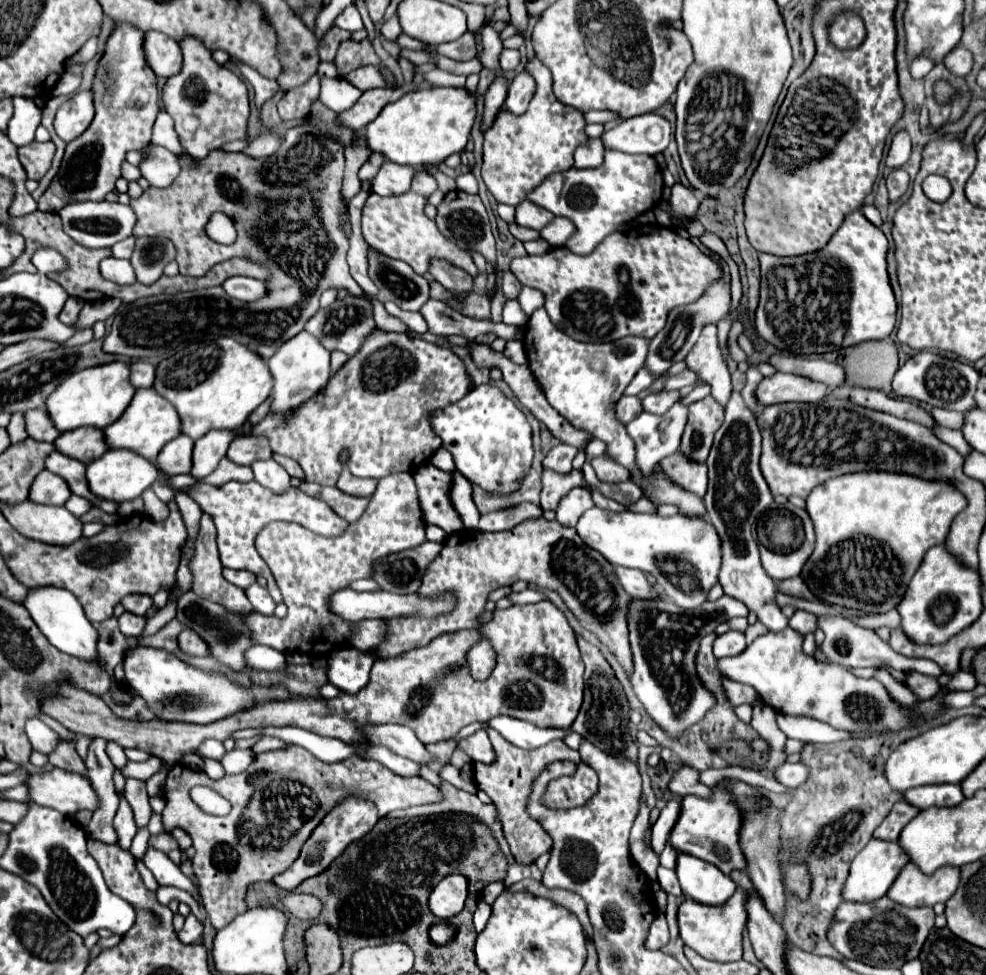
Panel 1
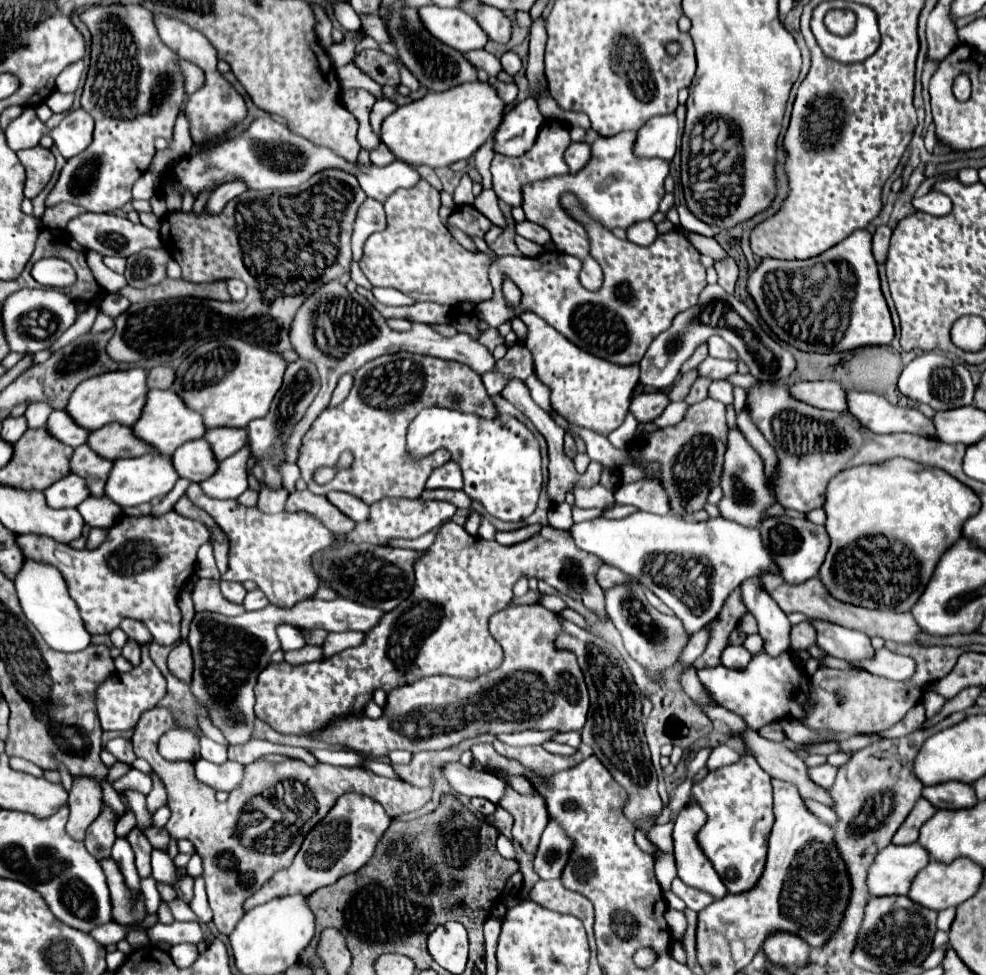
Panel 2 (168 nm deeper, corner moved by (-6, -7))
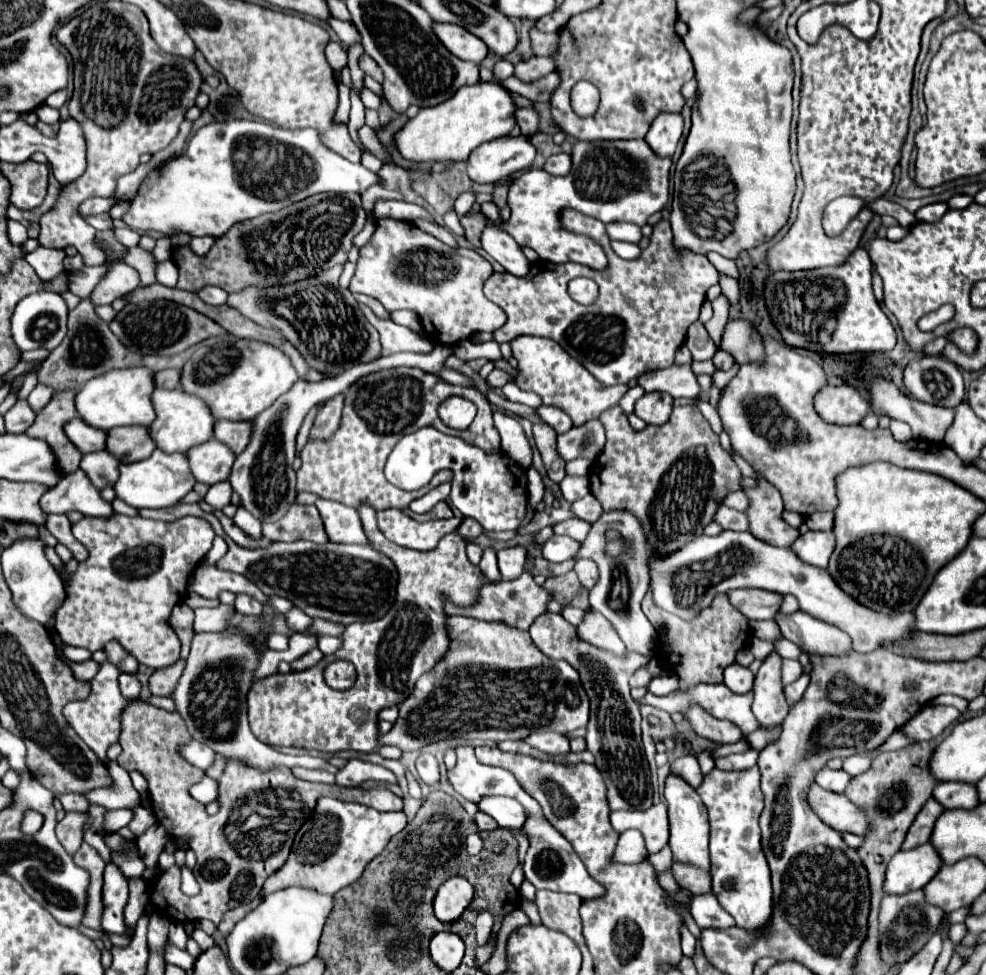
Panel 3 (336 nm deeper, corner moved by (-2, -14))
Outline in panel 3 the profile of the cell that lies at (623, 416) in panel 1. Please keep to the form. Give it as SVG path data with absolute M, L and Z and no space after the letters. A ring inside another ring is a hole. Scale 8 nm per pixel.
M658 391L646 393L642 399L636 401L634 413L648 425L662 425L672 413L672 401L674 399L670 395L662 395Z

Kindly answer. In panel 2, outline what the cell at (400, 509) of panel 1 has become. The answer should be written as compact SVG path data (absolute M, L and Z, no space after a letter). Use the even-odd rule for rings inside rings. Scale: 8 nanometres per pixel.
M380 500L378 504L370 506L370 518L364 524L356 524L356 528L346 536L352 542L370 542L378 546L386 546L390 538L418 538L440 524L448 522L456 512L456 506L450 502L426 502L418 500Z

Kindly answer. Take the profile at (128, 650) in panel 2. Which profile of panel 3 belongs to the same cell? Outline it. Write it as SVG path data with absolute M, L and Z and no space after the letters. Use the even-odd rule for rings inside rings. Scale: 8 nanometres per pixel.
M120 673L120 691L122 691L122 695L126 695L126 697L130 697L130 699L134 699L134 695L140 695L140 691L142 691L142 685L140 685L140 681L138 681L138 677L136 675L126 675L126 673Z

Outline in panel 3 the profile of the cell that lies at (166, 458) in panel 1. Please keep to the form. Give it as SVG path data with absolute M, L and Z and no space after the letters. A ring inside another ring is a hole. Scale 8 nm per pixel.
M210 439L206 445L192 447L186 453L186 459L188 459L190 471L198 483L214 485L218 481L228 479L236 457L232 455L232 451L226 445Z

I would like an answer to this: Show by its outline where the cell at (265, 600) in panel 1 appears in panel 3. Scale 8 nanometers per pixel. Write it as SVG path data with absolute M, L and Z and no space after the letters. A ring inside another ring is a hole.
M236 595L234 607L242 615L260 615L262 613L262 605L250 595Z

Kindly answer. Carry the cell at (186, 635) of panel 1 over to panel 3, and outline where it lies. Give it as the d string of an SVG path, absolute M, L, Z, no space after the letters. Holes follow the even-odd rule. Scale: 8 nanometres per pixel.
M178 659L178 663L158 669L154 671L154 675L150 677L150 691L152 695L170 695L174 691L174 687L178 685L178 679L182 677L184 671L184 661Z

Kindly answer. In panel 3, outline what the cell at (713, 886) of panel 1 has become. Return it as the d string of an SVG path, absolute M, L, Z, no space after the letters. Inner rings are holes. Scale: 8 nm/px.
M668 775L664 797L668 803L668 817L670 817L670 849L674 863L686 863L694 865L702 871L710 871L710 859L708 859L708 813L704 803L700 801L698 793L680 777Z

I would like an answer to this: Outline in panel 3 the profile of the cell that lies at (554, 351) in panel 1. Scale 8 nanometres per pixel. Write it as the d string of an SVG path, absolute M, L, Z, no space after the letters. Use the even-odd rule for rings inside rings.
M520 335L518 339L512 341L512 353L518 359L516 385L520 389L538 393L544 405L554 405L566 411L574 421L574 425L582 425L588 423L590 419L598 419L604 411L616 407L622 395L628 391L628 385L606 387L598 383L594 375L586 373L576 359L572 359L562 347L558 347L558 343L544 337Z

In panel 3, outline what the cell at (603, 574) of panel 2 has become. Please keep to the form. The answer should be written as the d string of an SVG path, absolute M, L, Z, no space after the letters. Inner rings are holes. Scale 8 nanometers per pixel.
M578 559L576 561L576 575L580 583L590 589L598 581L598 565L592 559Z

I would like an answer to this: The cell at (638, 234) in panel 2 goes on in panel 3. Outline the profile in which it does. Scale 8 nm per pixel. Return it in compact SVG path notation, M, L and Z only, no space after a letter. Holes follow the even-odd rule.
M612 241L612 249L622 259L636 259L642 253L638 243L628 243L628 241Z

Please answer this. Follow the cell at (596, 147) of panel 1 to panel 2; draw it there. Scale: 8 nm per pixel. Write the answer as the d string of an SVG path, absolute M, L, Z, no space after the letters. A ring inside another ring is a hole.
M572 142L568 148L566 148L566 154L564 154L564 162L568 164L570 172L578 172L580 168L586 166L586 160L590 160L590 146L584 144L584 142Z

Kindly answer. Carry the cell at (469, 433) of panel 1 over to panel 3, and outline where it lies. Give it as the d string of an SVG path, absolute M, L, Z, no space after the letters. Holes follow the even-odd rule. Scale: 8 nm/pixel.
M420 427L398 441L386 461L386 479L404 489L414 491L424 487L434 473L440 469L452 469L454 481L450 491L452 505L464 515L476 519L484 531L518 531L520 523L526 517L526 501L528 501L528 475L526 469L520 467L506 451L496 449L494 453L482 451L466 443L460 437L446 435L436 427Z

